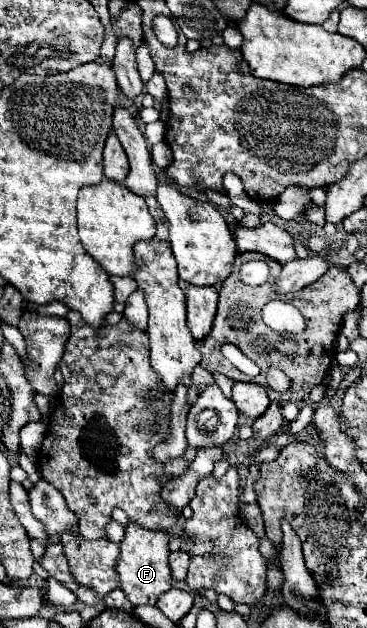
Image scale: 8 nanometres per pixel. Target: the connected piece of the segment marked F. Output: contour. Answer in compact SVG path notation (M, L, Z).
M129 523L125 529L125 539L121 543L121 555L119 561L115 563L115 571L119 575L121 591L127 595L127 599L137 607L137 605L155 605L157 599L171 589L173 577L169 571L169 535L165 531L147 531L141 529L139 525Z

